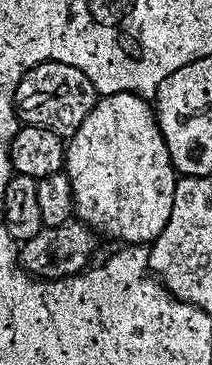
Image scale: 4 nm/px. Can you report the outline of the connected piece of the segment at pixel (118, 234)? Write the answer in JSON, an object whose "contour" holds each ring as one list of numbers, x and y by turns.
{"contour":[[120,92,110,96,101,96,96,106,91,110,91,114,87,114,87,118,83,118,83,122,73,131,72,136,68,137,63,171,67,173,71,182,73,211,76,219,80,220,88,228,92,228,94,232,102,237,110,236,113,240,121,240,117,242,125,246,145,246,157,239,157,235,163,230,163,226,167,226,167,218,171,218,171,206,175,202,175,186,177,185,179,174,173,169,173,163,165,145,161,127,157,124,157,114,154,105,146,97,136,96,133,92]]}

